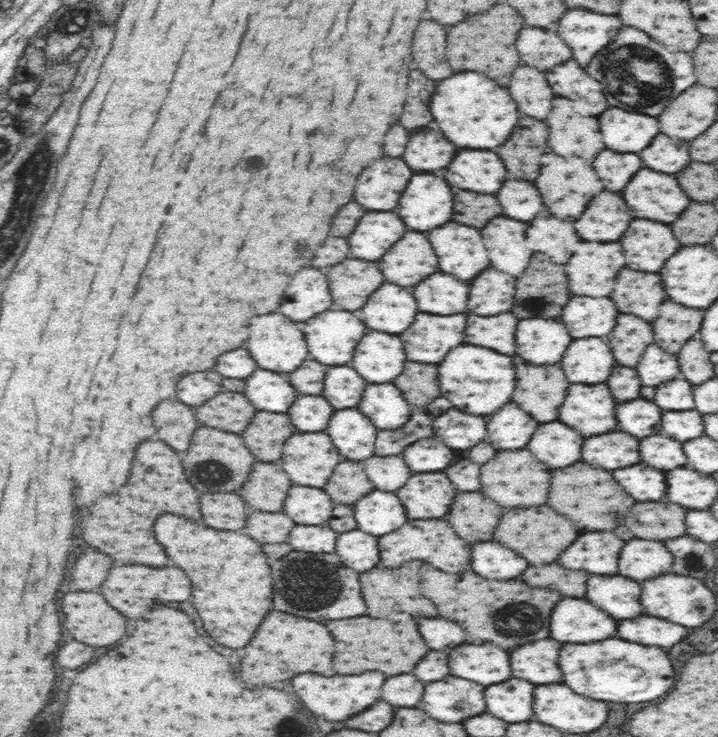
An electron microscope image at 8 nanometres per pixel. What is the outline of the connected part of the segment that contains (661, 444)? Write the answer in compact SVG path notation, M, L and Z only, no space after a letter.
M658 434L644 438L640 442L640 454L648 466L658 470L674 470L688 462L680 442L666 436L658 436Z

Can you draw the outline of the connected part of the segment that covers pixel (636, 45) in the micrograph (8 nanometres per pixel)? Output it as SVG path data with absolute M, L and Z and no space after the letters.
M624 26L616 40L606 50L596 54L596 58L592 58L586 72L604 84L604 94L610 106L636 110L653 117L664 114L665 104L696 82L690 54L670 52L642 30L630 26Z

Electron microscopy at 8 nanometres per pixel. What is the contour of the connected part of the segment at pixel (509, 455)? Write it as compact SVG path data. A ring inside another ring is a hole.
M508 450L498 452L490 462L486 462L480 468L480 480L482 480L482 492L498 502L500 506L508 508L530 508L546 504L548 500L548 486L550 486L550 470L542 462L538 462L530 450ZM534 476L534 484L532 484Z

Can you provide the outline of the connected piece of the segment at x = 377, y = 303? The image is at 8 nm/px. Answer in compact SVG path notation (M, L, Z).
M384 284L368 304L360 310L368 328L388 334L400 334L412 326L418 314L418 304L412 296L412 288L400 288L396 284Z

